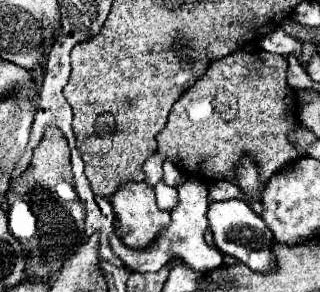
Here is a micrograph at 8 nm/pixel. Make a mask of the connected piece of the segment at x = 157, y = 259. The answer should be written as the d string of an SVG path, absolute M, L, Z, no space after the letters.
M188 179L184 185L178 187L178 197L180 197L180 203L172 211L170 223L160 231L160 235L156 235L156 241L152 245L148 245L148 249L132 249L132 247L126 247L126 243L118 235L110 237L110 247L112 247L114 255L126 267L130 267L132 271L140 271L140 273L158 271L160 267L164 267L164 263L168 263L170 255L178 255L192 269L216 269L224 263L224 255L216 247L208 245L208 241L206 241L206 229L208 229L206 213L210 207L208 187L196 179Z

